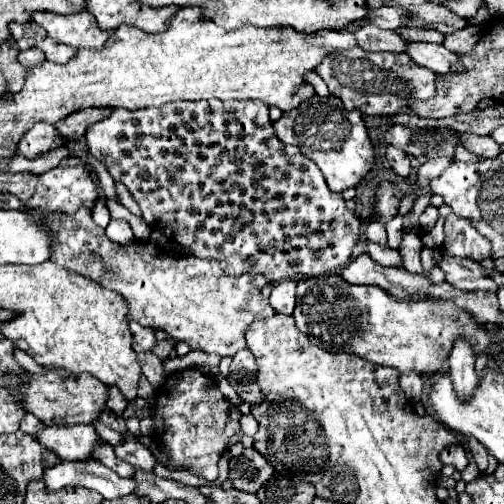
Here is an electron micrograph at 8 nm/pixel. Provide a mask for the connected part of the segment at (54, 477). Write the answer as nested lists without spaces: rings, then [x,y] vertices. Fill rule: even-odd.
[[[61,461],[59,465],[43,471],[43,483],[49,491],[63,487],[87,487],[101,493],[105,499],[117,499],[135,493],[133,479],[121,479],[117,473],[99,461]]]

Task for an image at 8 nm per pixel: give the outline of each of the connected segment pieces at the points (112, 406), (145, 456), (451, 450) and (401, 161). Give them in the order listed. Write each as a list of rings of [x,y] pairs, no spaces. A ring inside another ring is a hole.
[[[109,386],[108,393],[109,399],[107,401],[107,407],[114,413],[122,414],[126,409],[128,402],[117,387]]]
[[[125,435],[125,443],[115,447],[115,455],[121,461],[127,461],[133,467],[145,469],[145,471],[153,471],[155,465],[157,465],[153,453],[135,435]]]
[[[451,445],[441,451],[443,465],[453,465],[457,471],[463,471],[467,467],[467,457],[463,445]]]
[[[387,147],[387,161],[391,165],[391,169],[399,175],[399,177],[409,177],[411,175],[411,161],[407,157],[407,153],[403,153],[401,149],[397,147]]]

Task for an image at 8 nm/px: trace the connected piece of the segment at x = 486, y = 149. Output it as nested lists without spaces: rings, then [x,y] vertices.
[[[462,133],[461,143],[463,146],[475,154],[485,154],[486,158],[496,158],[501,153],[501,145],[495,143],[490,136],[478,136],[473,133]]]

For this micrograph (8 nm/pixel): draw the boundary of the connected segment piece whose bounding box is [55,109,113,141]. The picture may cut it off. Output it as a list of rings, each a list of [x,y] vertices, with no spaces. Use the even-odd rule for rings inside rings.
[[[81,109],[81,111],[77,111],[77,113],[73,113],[73,115],[57,121],[55,127],[59,129],[59,133],[63,137],[75,141],[75,139],[81,139],[85,135],[85,131],[89,129],[89,125],[93,125],[93,123],[109,117],[111,111],[113,109]]]

